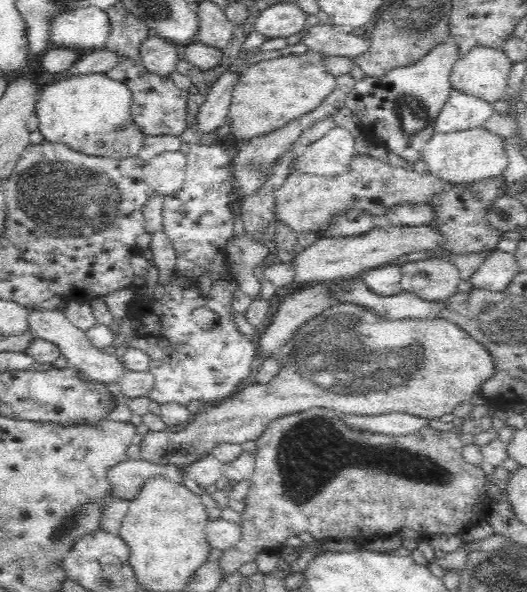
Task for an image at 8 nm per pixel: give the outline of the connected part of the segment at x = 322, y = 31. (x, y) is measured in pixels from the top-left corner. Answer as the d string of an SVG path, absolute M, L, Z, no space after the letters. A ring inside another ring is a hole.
M329 22L310 27L301 43L307 45L309 50L321 52L326 57L343 56L355 59L369 51L367 36L357 36Z

